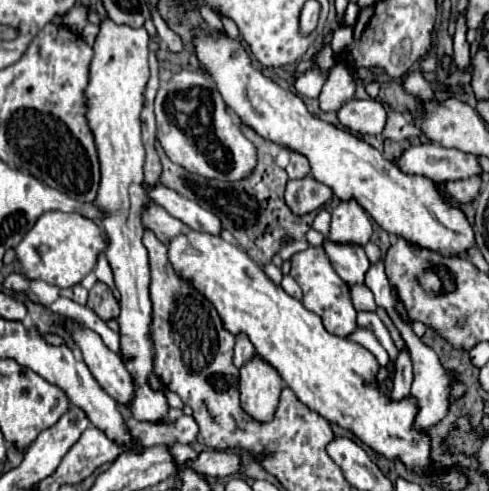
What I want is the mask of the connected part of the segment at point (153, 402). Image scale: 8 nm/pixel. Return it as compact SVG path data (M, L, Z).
M100 17L100 33L94 41L94 57L90 63L90 79L86 87L86 121L94 135L94 143L98 149L100 159L100 189L96 197L96 205L106 213L102 219L102 229L106 233L106 257L114 271L116 289L120 291L120 357L124 359L126 369L134 379L134 397L130 403L130 411L138 421L164 421L168 413L168 401L164 395L164 387L152 389L148 383L154 361L154 345L152 345L152 301L150 301L150 267L148 267L148 253L142 245L144 227L140 223L140 211L146 201L146 193L142 189L144 183L144 147L140 137L140 111L144 107L144 89L150 77L148 69L148 55L150 55L150 37L144 27L134 29L130 25L116 25L110 17Z

